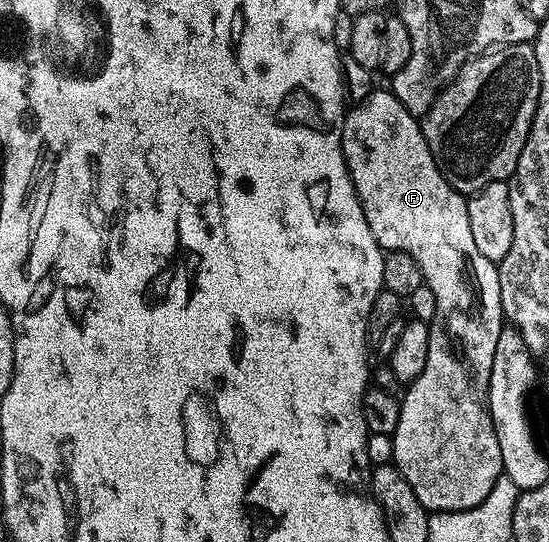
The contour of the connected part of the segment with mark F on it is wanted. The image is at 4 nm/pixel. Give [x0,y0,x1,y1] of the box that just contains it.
[342,89,504,512]

